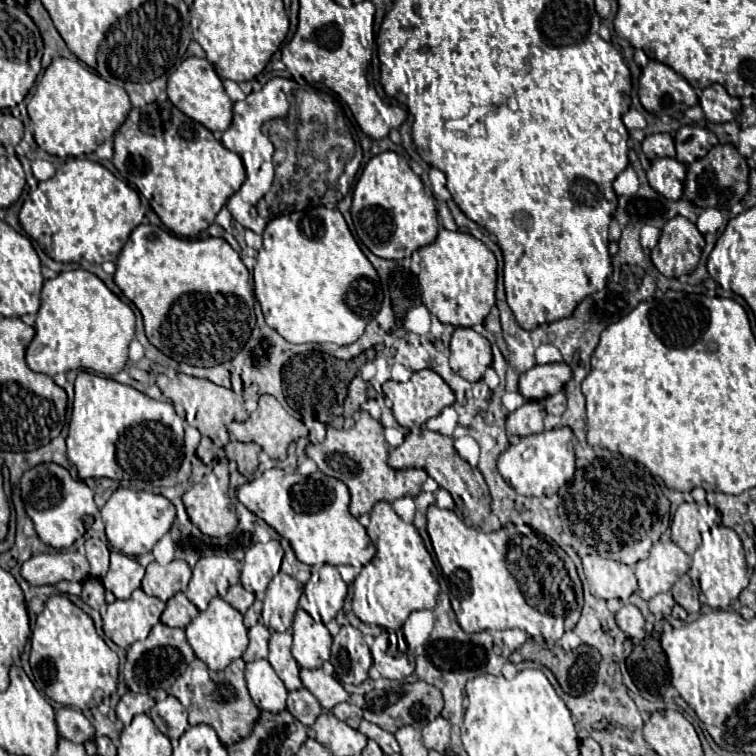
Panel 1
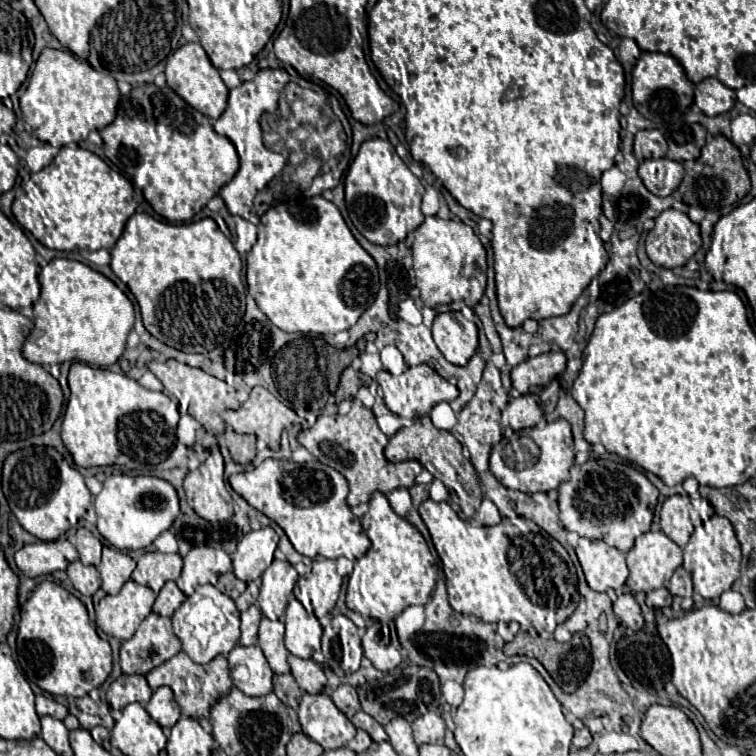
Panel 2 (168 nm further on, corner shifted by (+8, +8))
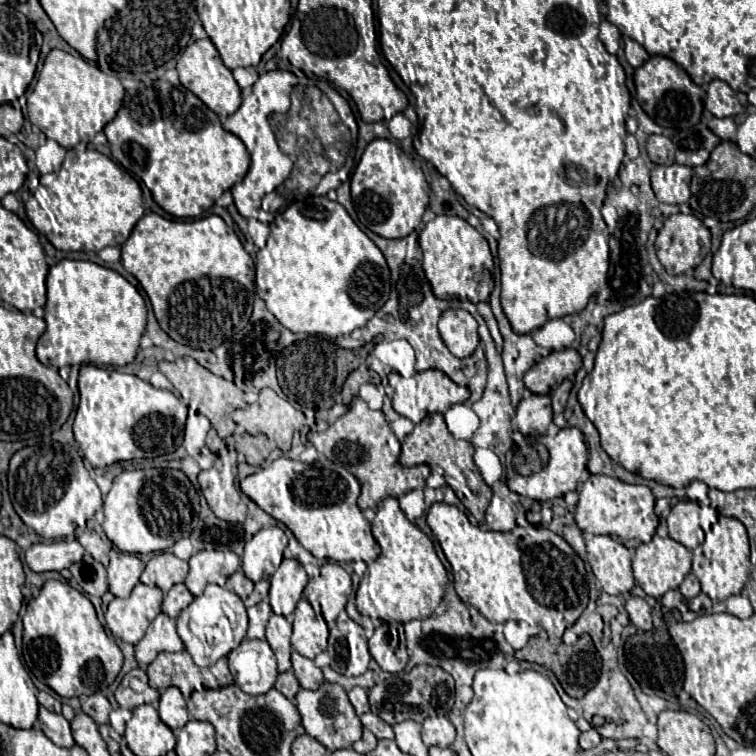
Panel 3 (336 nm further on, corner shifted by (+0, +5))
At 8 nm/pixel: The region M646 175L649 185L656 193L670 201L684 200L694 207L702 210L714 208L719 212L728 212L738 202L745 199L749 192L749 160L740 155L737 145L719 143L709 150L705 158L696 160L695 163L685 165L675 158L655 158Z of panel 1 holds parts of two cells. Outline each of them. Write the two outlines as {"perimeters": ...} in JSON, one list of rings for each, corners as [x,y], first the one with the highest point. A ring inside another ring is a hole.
{"perimeters":[[[[719,143],[713,146],[705,158],[687,165],[682,200],[702,210],[714,208],[721,213],[728,212],[734,204],[743,201],[749,192],[751,169],[748,170],[748,164],[750,164],[749,160],[740,155],[737,145]]],[[[655,158],[646,175],[656,193],[670,201],[680,202],[683,197],[687,165],[675,158]]]]}

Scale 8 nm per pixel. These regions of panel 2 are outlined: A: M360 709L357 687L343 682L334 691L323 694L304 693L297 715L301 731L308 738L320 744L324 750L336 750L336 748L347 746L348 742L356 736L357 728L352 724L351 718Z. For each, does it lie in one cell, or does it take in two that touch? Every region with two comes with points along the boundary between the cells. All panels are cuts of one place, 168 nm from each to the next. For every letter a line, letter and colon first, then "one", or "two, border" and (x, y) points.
A: two, border (328, 692), (331, 701), (350, 719)

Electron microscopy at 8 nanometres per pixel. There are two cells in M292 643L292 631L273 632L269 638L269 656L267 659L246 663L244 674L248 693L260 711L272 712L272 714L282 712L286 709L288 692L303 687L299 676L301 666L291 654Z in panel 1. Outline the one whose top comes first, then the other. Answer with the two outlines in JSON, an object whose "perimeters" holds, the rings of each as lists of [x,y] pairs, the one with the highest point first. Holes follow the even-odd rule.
{"perimeters":[[[[292,631],[271,633],[267,659],[276,671],[278,678],[284,683],[284,687],[289,691],[296,691],[298,688],[302,688],[303,684],[299,676],[301,666],[291,654],[292,643]]],[[[268,659],[247,662],[244,674],[248,693],[260,711],[278,714],[286,709],[289,690]]]]}

